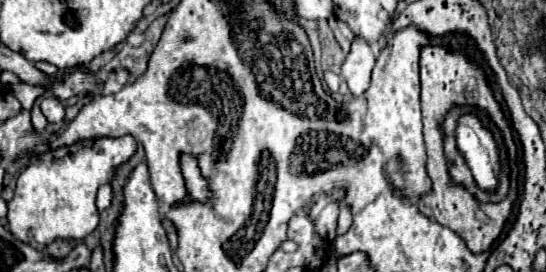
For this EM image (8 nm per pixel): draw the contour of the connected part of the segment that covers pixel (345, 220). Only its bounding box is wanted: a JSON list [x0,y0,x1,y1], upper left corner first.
[338,204,352,234]

